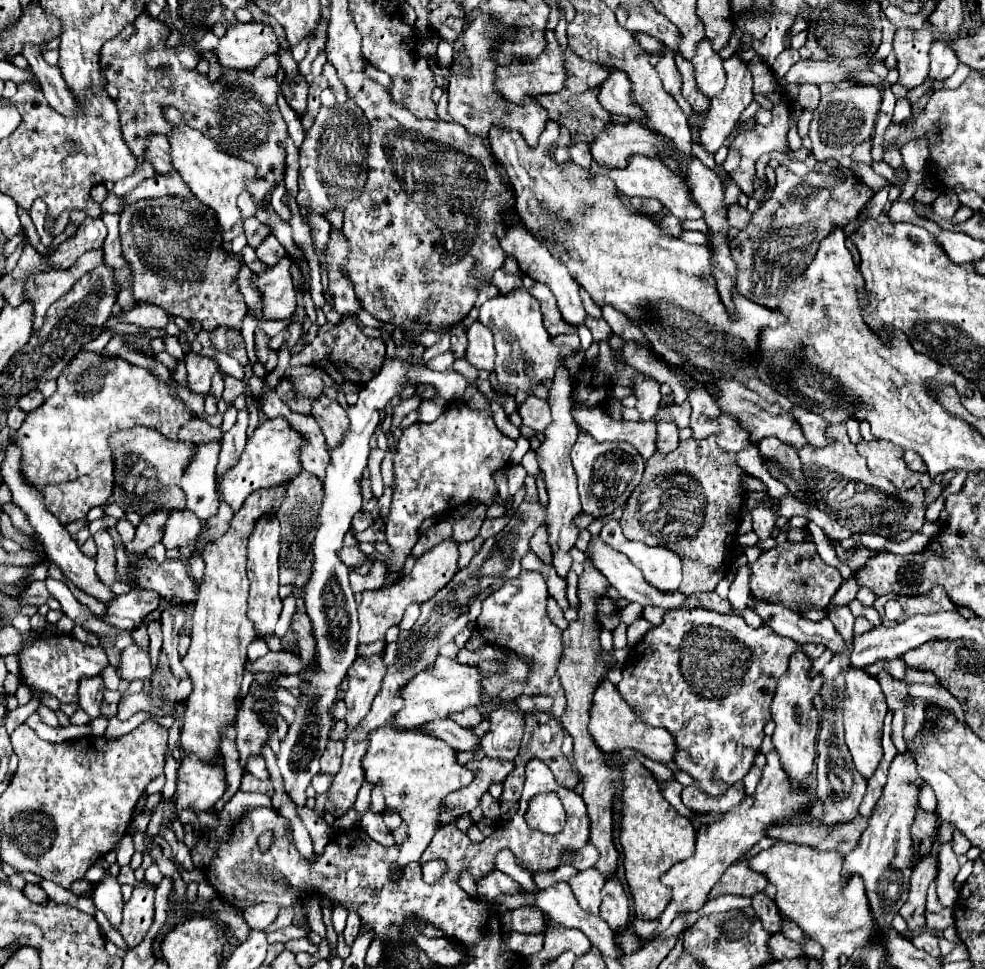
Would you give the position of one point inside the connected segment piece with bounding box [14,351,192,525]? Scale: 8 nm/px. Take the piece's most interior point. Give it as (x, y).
(65, 455)

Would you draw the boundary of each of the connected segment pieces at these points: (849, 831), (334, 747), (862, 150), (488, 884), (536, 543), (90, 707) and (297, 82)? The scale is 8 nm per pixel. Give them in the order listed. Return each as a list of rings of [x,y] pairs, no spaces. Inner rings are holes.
[[[856,817],[844,825],[838,825],[832,831],[828,831],[828,843],[820,843],[814,849],[834,849],[842,855],[848,855],[858,845],[860,835],[864,833],[866,827],[868,827],[868,819]]]
[[[336,741],[336,743],[328,743],[324,755],[322,755],[322,773],[328,773],[328,775],[336,775],[338,769],[340,769],[340,757],[342,757],[342,751],[344,751],[344,743],[342,741]]]
[[[868,141],[868,143],[862,143],[860,147],[856,147],[856,151],[852,153],[852,159],[854,159],[854,163],[866,163],[866,165],[872,165],[870,149],[872,149],[872,141]]]
[[[490,871],[486,873],[484,877],[480,877],[476,881],[478,885],[478,899],[484,899],[484,901],[492,901],[494,897],[502,895],[502,893],[518,893],[520,891],[520,885],[514,883],[508,875],[500,873],[500,871]]]
[[[544,527],[536,529],[534,537],[530,539],[530,549],[532,549],[542,561],[550,563],[550,555],[552,555],[552,551],[548,551],[548,533],[546,533]]]
[[[96,675],[92,679],[84,679],[84,683],[80,683],[80,701],[78,705],[90,715],[90,721],[100,717],[100,703],[102,703],[102,677]]]
[[[302,75],[296,77],[286,77],[280,85],[280,93],[284,95],[286,103],[296,111],[298,117],[306,113],[308,107],[308,83]]]

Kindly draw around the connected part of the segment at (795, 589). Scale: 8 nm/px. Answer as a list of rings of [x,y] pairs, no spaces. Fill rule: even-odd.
[[[778,543],[770,551],[764,551],[750,565],[750,595],[768,603],[780,603],[792,611],[826,609],[832,595],[842,585],[842,575],[836,567],[826,565],[816,553],[814,543]],[[816,599],[816,601],[814,601]],[[802,607],[802,609],[798,609]]]

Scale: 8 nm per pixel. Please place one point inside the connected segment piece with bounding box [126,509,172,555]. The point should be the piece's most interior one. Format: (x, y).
(150, 531)

